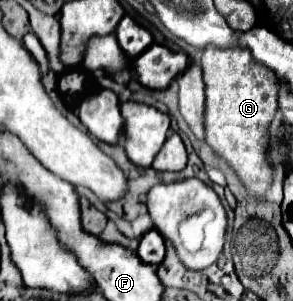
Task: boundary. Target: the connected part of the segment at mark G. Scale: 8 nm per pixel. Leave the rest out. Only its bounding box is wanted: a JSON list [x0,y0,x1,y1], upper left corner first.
[201,45,277,197]

